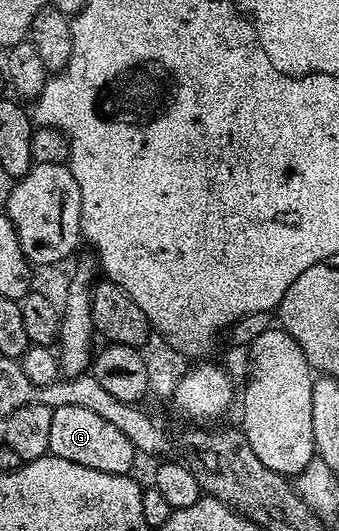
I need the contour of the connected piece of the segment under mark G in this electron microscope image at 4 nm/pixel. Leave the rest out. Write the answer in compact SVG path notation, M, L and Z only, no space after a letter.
M56 406L52 409L53 425L49 427L49 451L61 460L73 460L73 464L85 464L85 468L97 468L97 472L131 474L137 452L109 420L101 420L97 412L76 406Z

